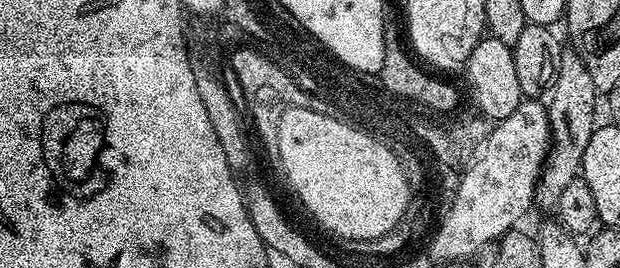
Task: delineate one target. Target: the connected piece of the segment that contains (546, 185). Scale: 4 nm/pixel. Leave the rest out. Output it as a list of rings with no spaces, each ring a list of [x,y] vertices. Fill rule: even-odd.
[[[565,50],[561,54],[561,70],[557,70],[555,85],[549,90],[551,101],[546,101],[547,121],[551,127],[551,147],[547,159],[543,161],[543,172],[539,175],[539,185],[535,188],[536,205],[548,210],[554,209],[561,198],[561,190],[569,186],[580,175],[583,166],[585,146],[589,146],[589,138],[595,133],[595,96],[597,90],[593,86],[593,78],[589,74],[589,66],[573,50]]]

